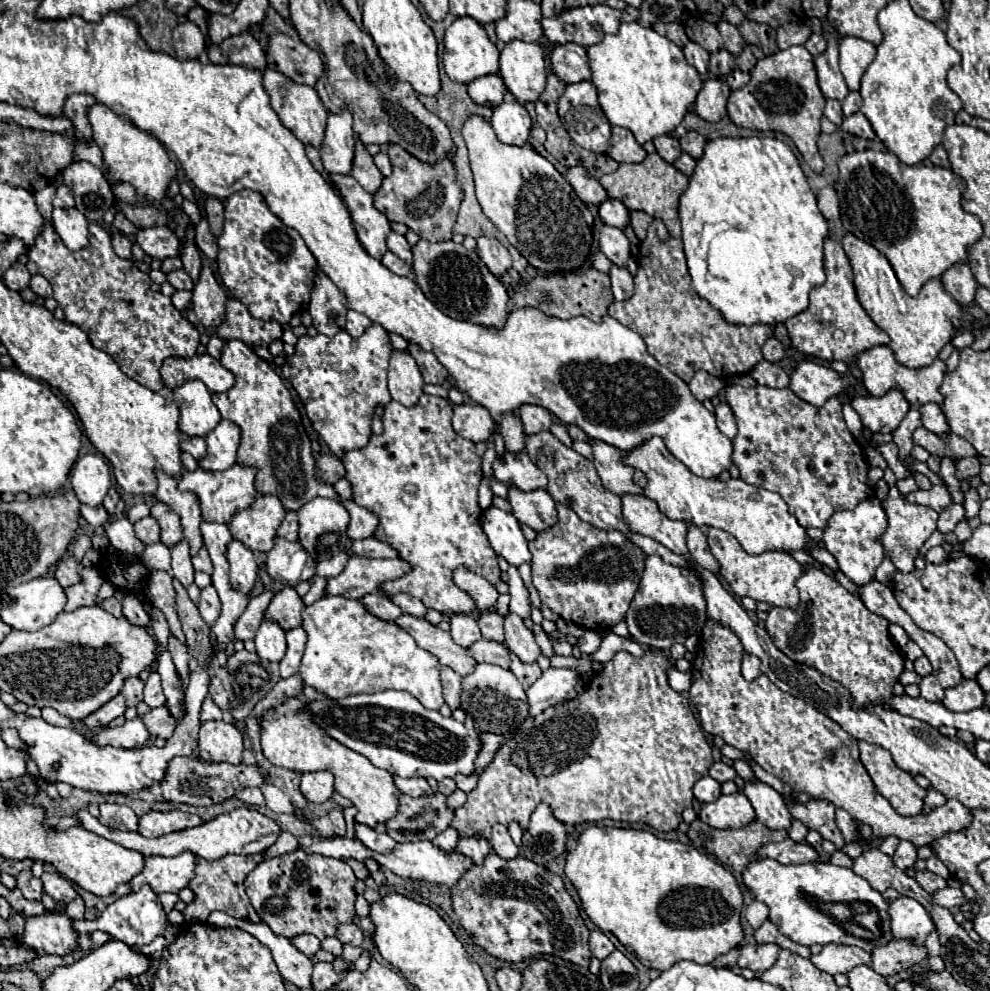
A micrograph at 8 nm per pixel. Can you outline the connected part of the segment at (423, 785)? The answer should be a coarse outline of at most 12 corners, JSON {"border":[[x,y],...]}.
{"border":[[394,777],[396,787],[410,797],[432,795],[428,781]]}

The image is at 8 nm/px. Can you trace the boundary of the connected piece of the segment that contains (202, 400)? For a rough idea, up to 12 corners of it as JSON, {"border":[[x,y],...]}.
{"border":[[198,379],[174,389],[180,431],[206,437],[222,419]]}

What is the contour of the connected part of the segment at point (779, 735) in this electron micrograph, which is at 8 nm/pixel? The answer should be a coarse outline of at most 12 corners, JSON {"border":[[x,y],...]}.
{"border":[[706,623],[690,701],[702,729],[768,773],[914,847],[968,825],[948,799],[900,815],[858,741]]}

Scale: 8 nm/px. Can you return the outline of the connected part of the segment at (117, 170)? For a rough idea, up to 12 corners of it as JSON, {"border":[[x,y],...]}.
{"border":[[106,105],[88,119],[106,175],[136,189],[112,207],[138,229],[168,223],[178,175],[166,147]]}

